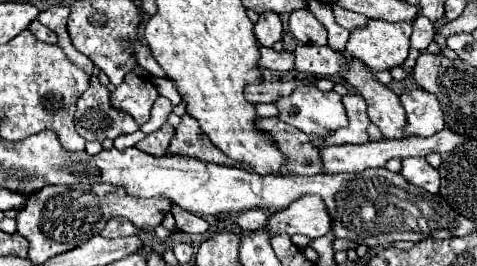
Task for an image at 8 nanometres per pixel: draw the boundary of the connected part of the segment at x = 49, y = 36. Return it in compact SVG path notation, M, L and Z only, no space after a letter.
M34 20L34 22L28 26L28 30L30 30L38 40L48 42L48 44L56 44L56 34L54 34L50 28L44 28L38 20Z

